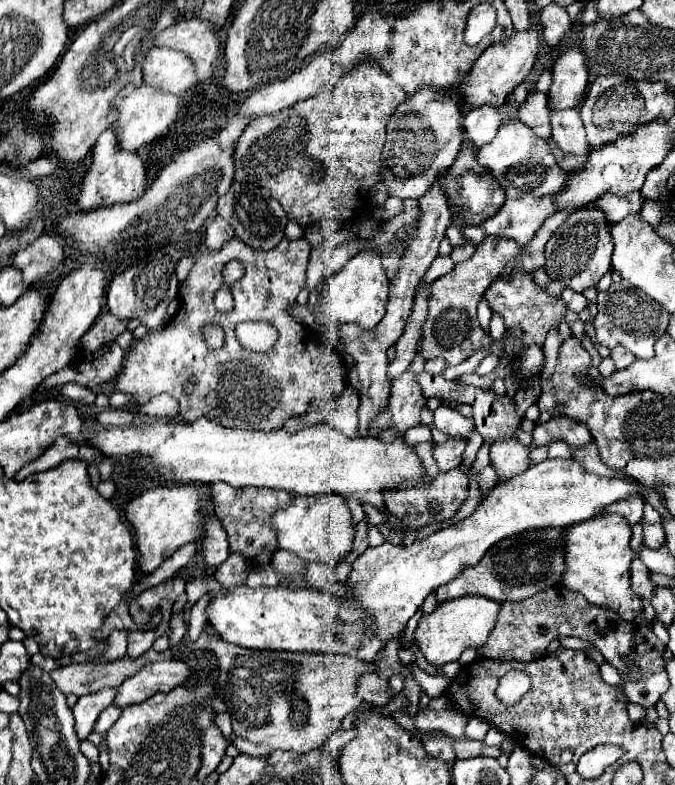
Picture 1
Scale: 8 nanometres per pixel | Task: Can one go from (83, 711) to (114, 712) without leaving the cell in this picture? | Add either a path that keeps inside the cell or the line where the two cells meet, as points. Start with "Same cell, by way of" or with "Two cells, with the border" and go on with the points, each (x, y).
Two cells, with the border (93, 731), (93, 727), (95, 726), (95, 723), (97, 722), (99, 715), (107, 707), (110, 707), (113, 704)

